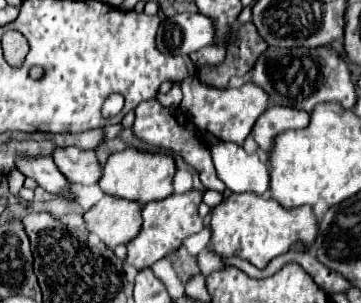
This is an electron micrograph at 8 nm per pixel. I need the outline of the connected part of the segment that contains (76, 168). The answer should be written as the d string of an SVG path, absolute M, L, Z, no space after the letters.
M74 146L54 148L52 152L58 170L74 184L96 184L100 180L100 164L94 152L80 150Z

